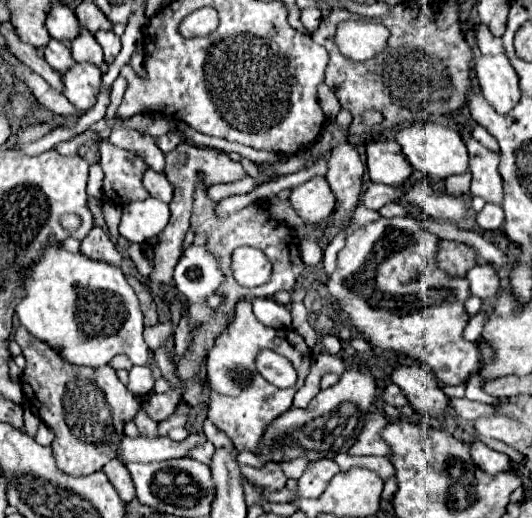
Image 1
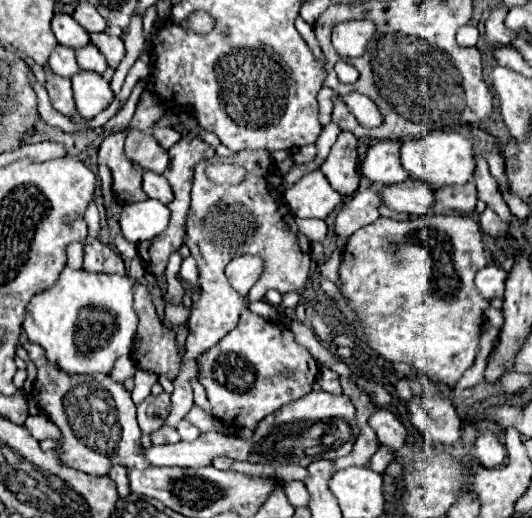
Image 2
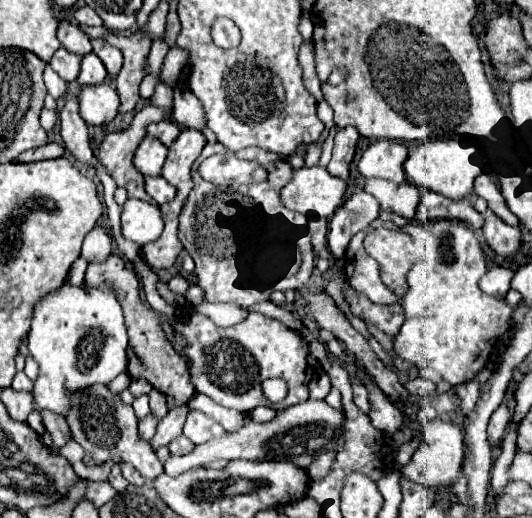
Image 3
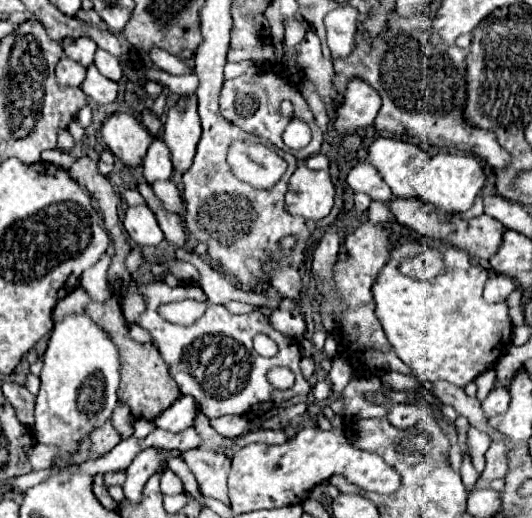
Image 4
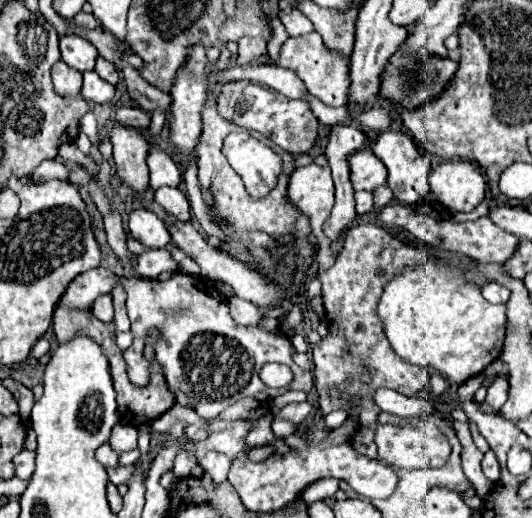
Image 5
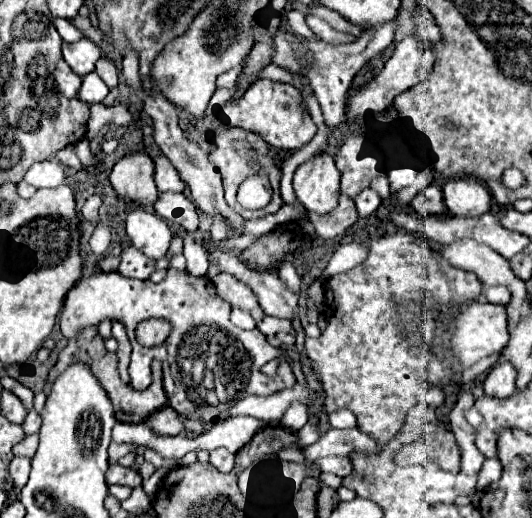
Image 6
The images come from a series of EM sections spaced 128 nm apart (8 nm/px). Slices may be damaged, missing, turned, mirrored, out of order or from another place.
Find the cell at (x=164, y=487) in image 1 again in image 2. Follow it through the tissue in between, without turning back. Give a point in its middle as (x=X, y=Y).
(x=196, y=493)

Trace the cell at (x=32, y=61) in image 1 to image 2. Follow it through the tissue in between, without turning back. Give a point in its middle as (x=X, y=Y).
(x=60, y=90)

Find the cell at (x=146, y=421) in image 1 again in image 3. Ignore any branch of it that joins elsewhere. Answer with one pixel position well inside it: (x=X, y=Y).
(x=180, y=446)

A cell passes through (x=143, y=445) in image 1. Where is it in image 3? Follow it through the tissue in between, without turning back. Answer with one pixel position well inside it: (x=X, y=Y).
(x=298, y=435)

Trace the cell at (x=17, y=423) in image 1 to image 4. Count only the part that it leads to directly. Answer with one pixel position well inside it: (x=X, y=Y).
(x=19, y=397)

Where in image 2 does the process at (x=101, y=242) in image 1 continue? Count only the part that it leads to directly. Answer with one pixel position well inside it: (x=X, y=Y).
(x=100, y=259)

